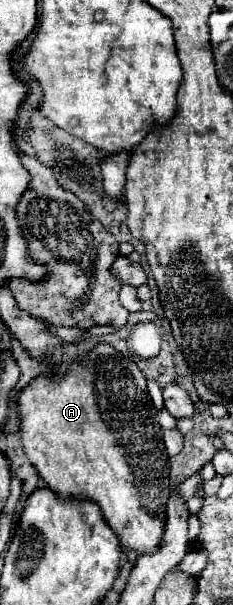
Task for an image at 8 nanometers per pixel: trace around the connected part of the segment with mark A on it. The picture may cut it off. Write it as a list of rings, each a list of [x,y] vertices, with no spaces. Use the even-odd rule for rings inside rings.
[[[99,344],[73,364],[65,378],[59,376],[39,376],[27,390],[17,396],[17,406],[21,414],[21,436],[23,450],[29,462],[35,466],[41,480],[61,498],[91,500],[99,504],[105,522],[117,534],[121,550],[135,552],[137,556],[155,554],[161,546],[165,530],[165,506],[173,486],[179,486],[189,478],[197,466],[209,462],[215,456],[213,438],[217,436],[217,420],[209,414],[209,404],[195,402],[195,426],[185,436],[185,446],[181,454],[169,458],[161,426],[157,422],[157,408],[147,392],[147,380],[137,364],[125,358],[121,352],[107,344]]]

